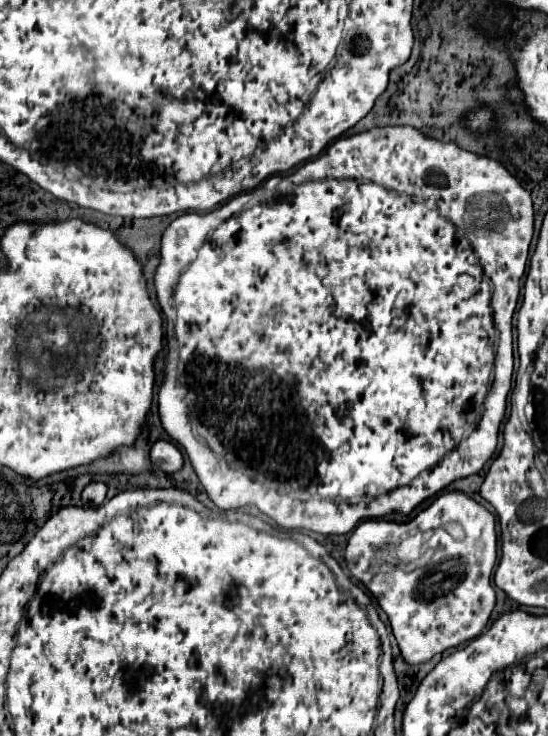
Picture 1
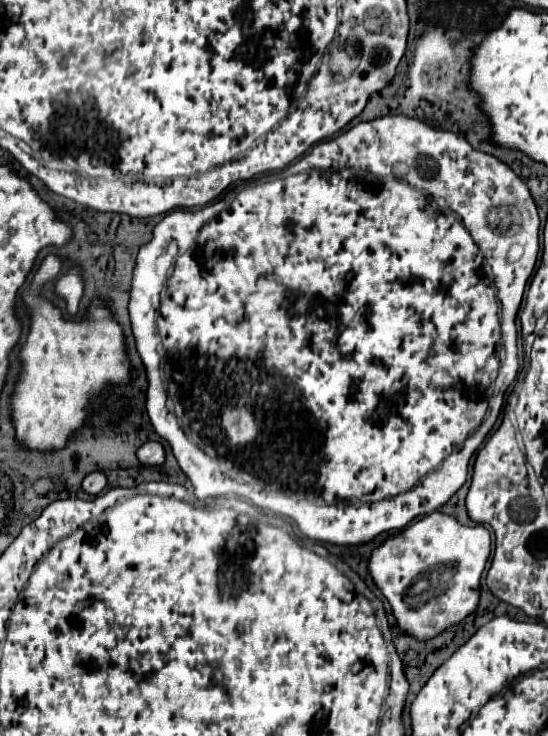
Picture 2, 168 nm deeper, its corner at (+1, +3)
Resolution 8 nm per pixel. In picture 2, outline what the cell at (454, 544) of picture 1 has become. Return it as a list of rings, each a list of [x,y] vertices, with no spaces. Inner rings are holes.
[[[432,512],[388,536],[368,558],[368,572],[392,606],[396,626],[420,642],[454,628],[480,602],[480,580],[490,558],[490,532],[482,524],[460,524],[454,516]]]

